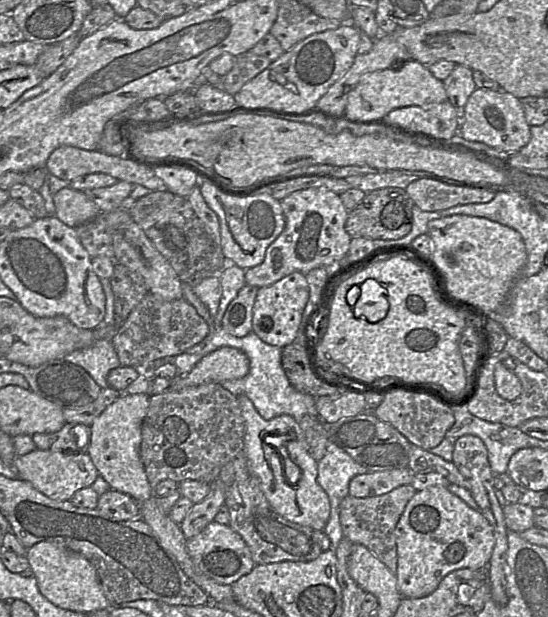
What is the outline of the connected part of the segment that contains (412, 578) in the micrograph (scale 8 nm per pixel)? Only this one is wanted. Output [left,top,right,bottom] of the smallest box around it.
[395,487,495,598]

